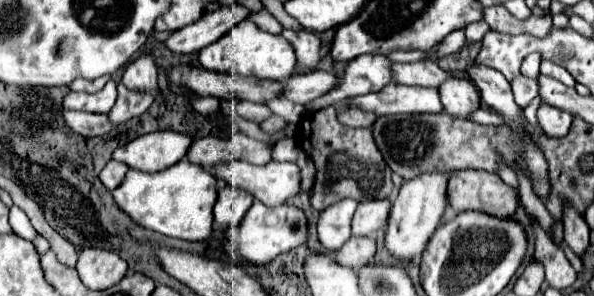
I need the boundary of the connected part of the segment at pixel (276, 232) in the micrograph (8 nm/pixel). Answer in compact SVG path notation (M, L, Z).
M255 200L251 212L247 212L247 216L243 218L243 224L239 228L235 242L237 242L239 254L245 260L265 264L281 252L289 252L297 246L303 246L307 242L307 234L309 234L309 224L307 224L305 212L301 208L297 208L293 204L279 204L275 208L269 208Z

